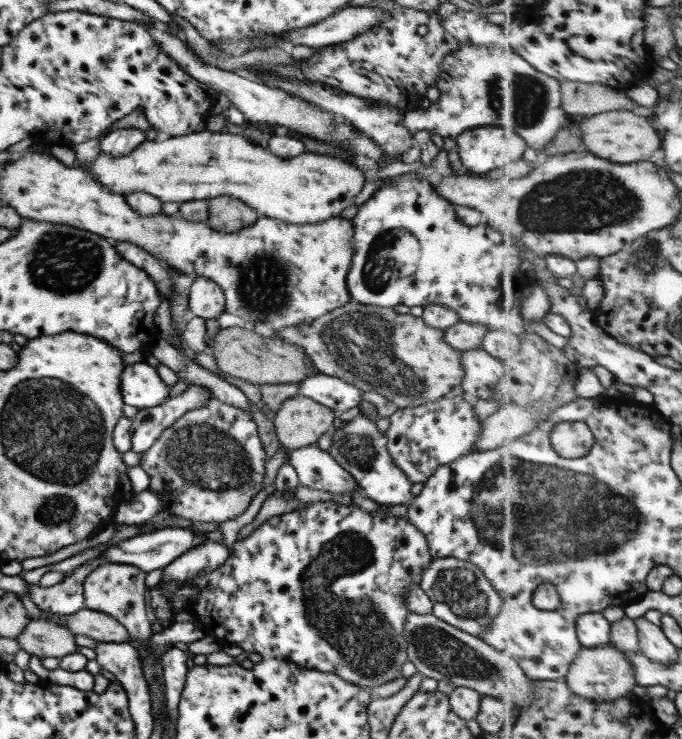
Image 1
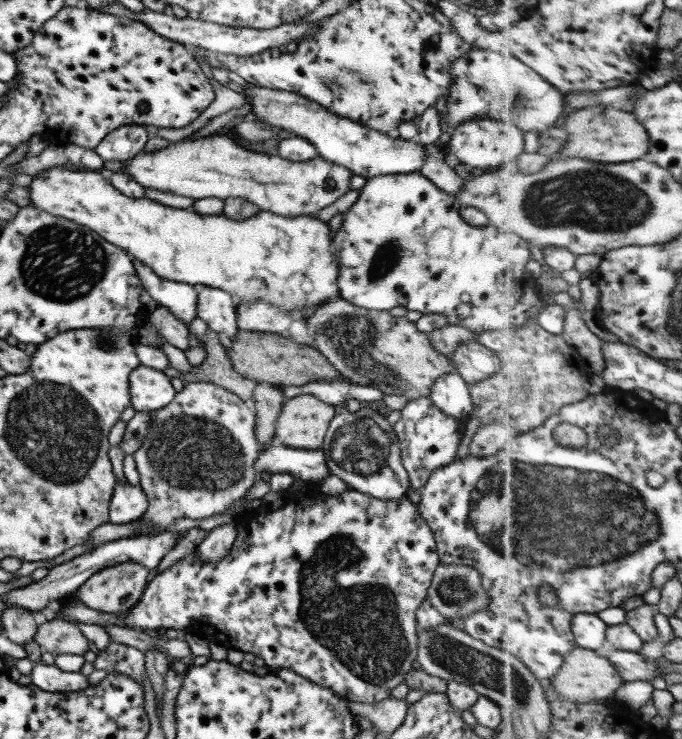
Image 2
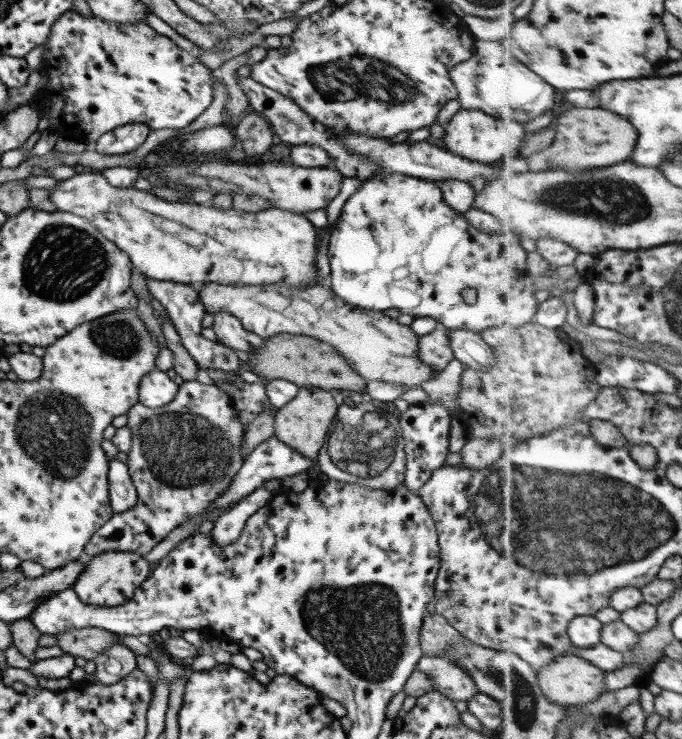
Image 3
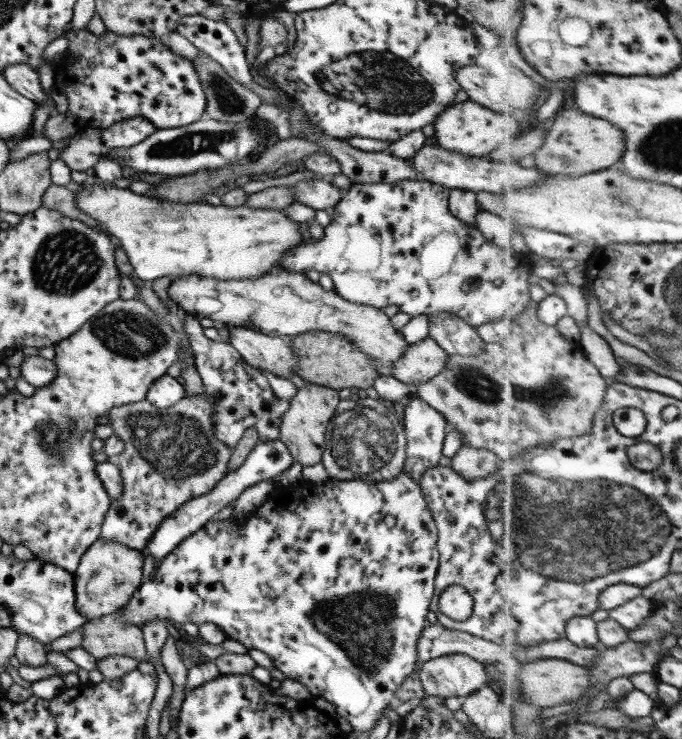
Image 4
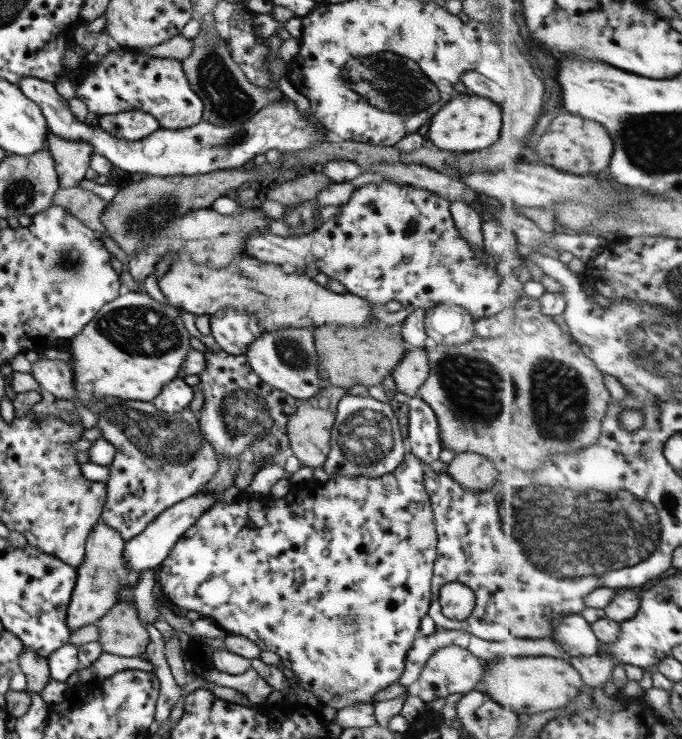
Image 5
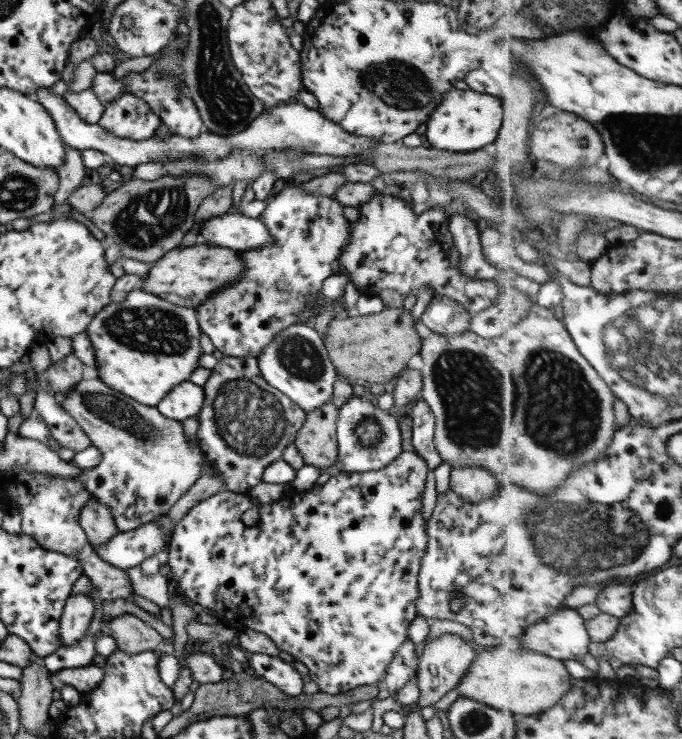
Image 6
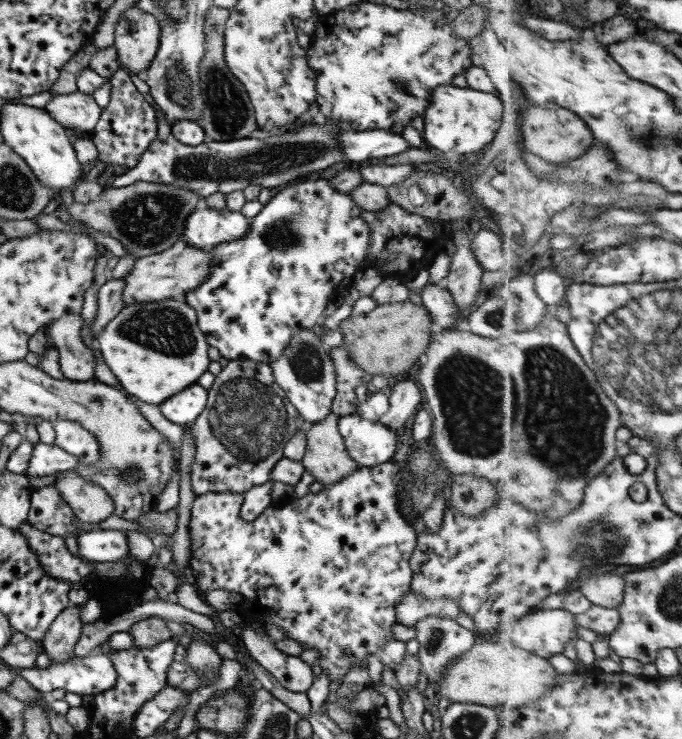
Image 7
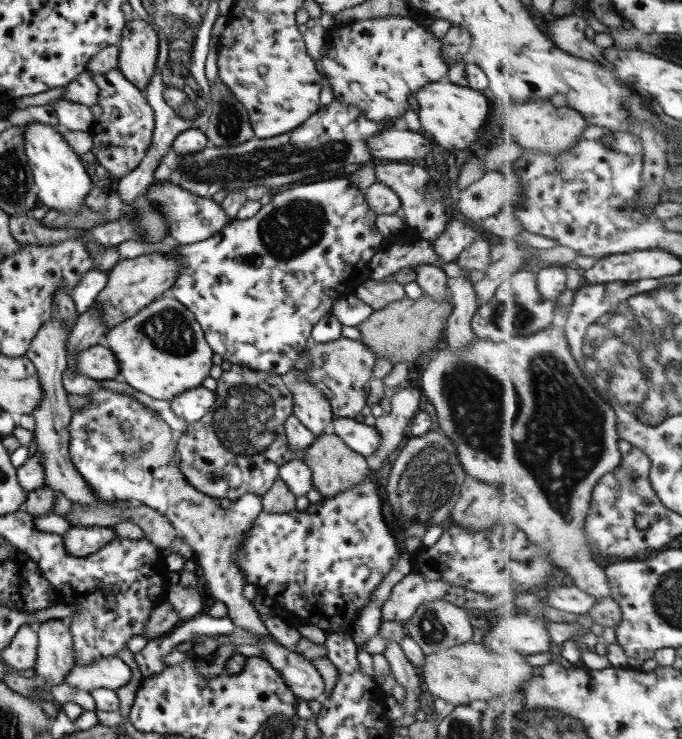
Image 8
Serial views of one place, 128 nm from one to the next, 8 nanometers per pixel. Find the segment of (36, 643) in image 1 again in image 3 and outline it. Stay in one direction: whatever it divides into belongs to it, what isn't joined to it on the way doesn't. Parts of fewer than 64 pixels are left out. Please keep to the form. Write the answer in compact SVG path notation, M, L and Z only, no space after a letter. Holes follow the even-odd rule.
M98 627L64 630L62 634L54 634L56 645L74 657L80 656L94 660L101 651L120 644L116 633Z

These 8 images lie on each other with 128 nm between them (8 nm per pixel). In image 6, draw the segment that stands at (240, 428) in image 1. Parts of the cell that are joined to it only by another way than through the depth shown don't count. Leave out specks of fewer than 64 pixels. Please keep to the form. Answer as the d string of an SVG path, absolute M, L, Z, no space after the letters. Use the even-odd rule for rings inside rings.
M33 371L25 372L26 393L38 394L45 391L55 396L61 403L61 408L84 430L90 438L91 444L98 448L101 462L93 468L80 472L79 476L70 476L80 482L84 482L84 488L94 494L94 497L108 506L112 518L115 520L117 530L124 533L150 523L158 516L166 516L172 505L176 504L180 497L190 489L190 486L201 477L204 468L204 454L196 442L188 442L182 423L170 421L165 418L155 407L145 406L136 402L112 388L97 378L82 379L74 385L73 390L66 396L57 392L45 374L36 374Z

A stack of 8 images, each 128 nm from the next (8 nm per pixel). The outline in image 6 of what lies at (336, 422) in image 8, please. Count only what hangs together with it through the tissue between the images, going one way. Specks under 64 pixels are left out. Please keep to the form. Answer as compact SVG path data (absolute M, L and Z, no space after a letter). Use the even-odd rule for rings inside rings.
M369 395L353 396L339 409L337 419L338 472L382 470L403 452L398 419L380 410Z

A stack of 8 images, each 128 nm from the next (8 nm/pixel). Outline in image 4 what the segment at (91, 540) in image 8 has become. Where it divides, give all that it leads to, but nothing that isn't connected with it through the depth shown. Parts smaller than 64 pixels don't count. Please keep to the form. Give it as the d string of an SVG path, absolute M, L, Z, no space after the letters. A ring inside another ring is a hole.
M270 440L264 443L258 443L250 452L247 460L233 472L228 473L222 477L222 480L212 488L209 493L189 500L186 504L180 506L178 511L170 514L164 518L160 526L156 528L149 543L142 549L142 554L152 556L154 560L162 560L166 555L183 542L186 538L190 537L194 532L202 529L212 518L218 514L226 505L238 499L238 495L244 489L258 483L262 480L276 480L286 469L290 468L294 460L290 455L288 447L280 440L271 442Z

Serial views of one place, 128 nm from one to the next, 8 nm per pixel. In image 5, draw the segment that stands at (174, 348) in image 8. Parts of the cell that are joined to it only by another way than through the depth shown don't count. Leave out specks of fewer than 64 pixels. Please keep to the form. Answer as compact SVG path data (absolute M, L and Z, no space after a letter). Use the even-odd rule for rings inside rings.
M138 289L138 291L123 290L118 297L112 300L112 302L105 304L97 314L92 317L92 320L84 327L84 330L82 330L80 334L70 339L69 347L66 350L74 359L74 361L70 363L70 366L74 369L74 383L76 383L77 394L83 406L89 409L89 402L93 400L93 396L94 400L95 398L110 398L111 396L115 396L115 398L130 401L154 401L154 398L162 391L164 384L168 384L170 380L178 378L178 372L180 372L180 368L182 368L182 364L184 364L184 360L186 360L186 356L188 356L188 352L190 352L190 337L190 332L188 332L184 325L184 318L182 318L182 314L180 314L176 307L164 305L150 297L148 293L140 291L140 289Z

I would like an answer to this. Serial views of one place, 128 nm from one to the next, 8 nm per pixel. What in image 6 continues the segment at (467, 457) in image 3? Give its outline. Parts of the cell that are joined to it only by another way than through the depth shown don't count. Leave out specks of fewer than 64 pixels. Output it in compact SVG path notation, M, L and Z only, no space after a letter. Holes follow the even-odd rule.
M470 466L452 468L449 484L452 492L461 496L464 502L472 504L488 500L498 488L494 475Z

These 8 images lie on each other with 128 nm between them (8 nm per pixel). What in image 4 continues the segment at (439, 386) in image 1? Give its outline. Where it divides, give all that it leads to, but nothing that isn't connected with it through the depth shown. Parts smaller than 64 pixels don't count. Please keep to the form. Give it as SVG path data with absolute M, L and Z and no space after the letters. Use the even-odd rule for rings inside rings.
M270 269L260 277L218 281L198 274L172 278L168 287L170 300L185 312L199 319L204 316L234 327L246 327L271 337L292 337L315 330L340 333L364 351L376 365L379 376L392 375L396 361L404 355L410 342L406 342L400 329L396 329L383 309L350 302L335 290L326 290L308 279L304 272Z

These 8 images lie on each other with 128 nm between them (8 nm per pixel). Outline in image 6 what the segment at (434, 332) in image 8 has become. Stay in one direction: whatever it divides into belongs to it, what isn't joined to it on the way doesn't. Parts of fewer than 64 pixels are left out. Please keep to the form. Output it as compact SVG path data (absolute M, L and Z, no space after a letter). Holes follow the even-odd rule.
M403 306L388 307L370 315L337 317L330 321L324 332L324 345L338 375L348 377L352 382L364 379L370 383L391 385L407 368L408 360L421 350L422 338L414 325L412 313Z

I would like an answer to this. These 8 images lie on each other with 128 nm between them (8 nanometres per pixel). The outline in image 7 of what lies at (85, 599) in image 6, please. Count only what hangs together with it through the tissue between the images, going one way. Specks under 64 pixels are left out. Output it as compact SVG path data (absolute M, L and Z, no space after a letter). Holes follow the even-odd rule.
M80 604L66 607L54 621L44 640L40 642L40 652L48 654L54 664L60 664L72 657L74 646L80 640L84 622L80 618Z

